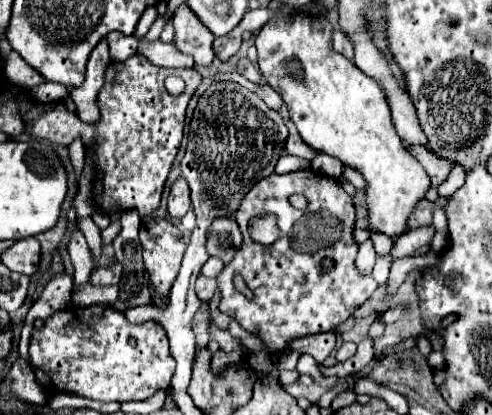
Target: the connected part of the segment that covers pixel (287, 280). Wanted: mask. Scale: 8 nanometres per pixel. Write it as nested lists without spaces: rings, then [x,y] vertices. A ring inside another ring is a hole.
[[[298,170],[284,176],[272,174],[260,180],[242,198],[234,218],[240,226],[244,242],[240,252],[236,252],[232,262],[226,264],[216,278],[220,290],[218,310],[232,316],[248,334],[258,334],[270,356],[282,354],[292,340],[334,332],[360,304],[364,304],[374,294],[374,278],[364,278],[354,268],[354,258],[358,252],[358,246],[352,238],[356,212],[352,198],[344,192],[338,180],[312,170]],[[292,194],[304,194],[308,198],[308,208],[304,212],[290,204]],[[268,214],[278,218],[280,238],[274,244],[264,246],[252,240],[250,220],[264,218]],[[324,256],[332,256],[336,260],[336,266],[330,274],[320,272],[320,260]],[[234,272],[242,274],[244,282],[252,290],[252,298],[246,298],[234,290]]]

